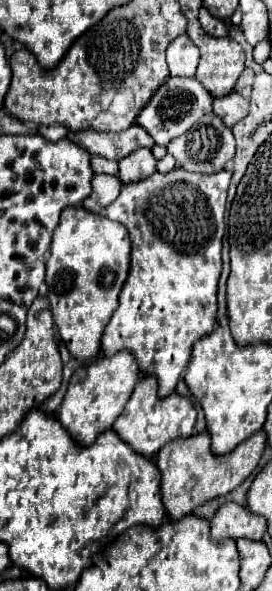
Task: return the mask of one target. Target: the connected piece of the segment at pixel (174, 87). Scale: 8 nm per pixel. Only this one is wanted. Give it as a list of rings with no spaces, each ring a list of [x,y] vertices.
[[[167,78],[141,110],[137,124],[143,126],[157,144],[167,146],[173,138],[183,136],[199,118],[213,114],[213,96],[195,78]]]

